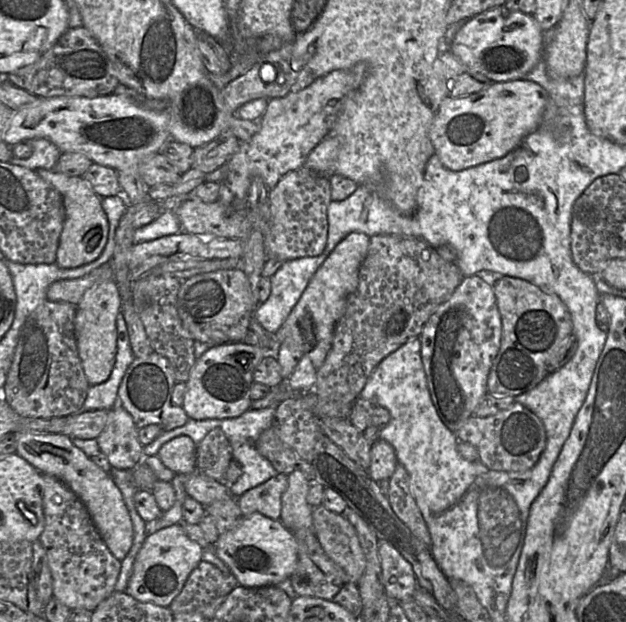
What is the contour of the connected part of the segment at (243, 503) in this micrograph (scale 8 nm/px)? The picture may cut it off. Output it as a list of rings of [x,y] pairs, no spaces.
[[[278,473],[263,484],[254,487],[237,498],[243,516],[254,512],[279,520],[282,511],[282,495],[288,486],[288,475]]]

